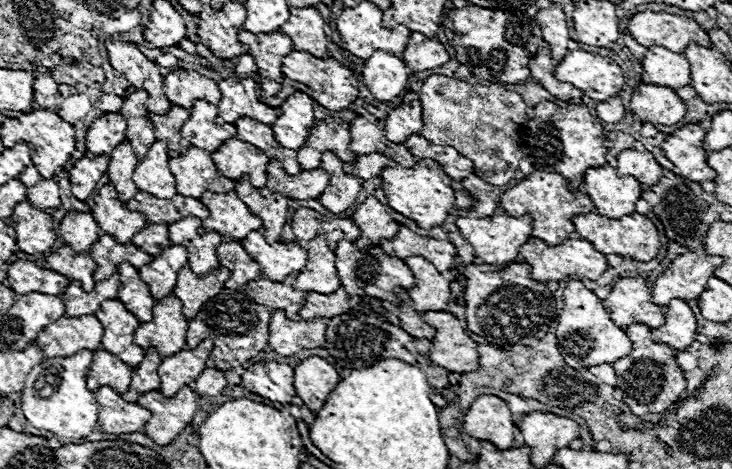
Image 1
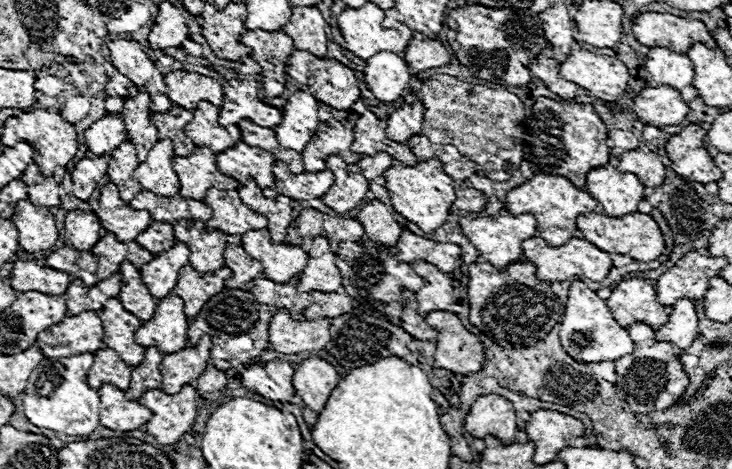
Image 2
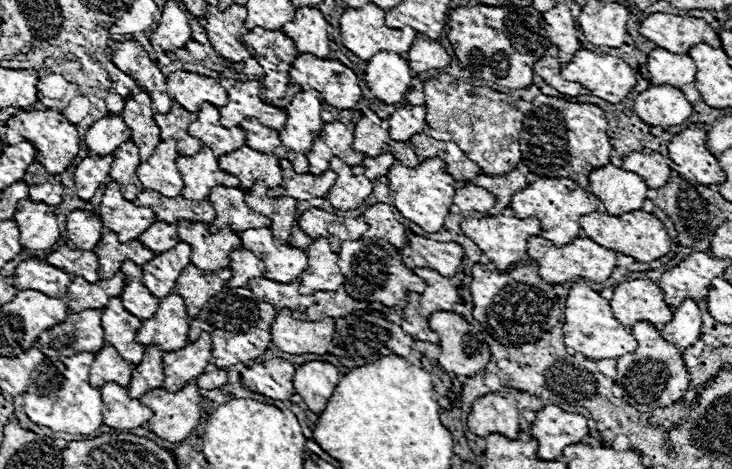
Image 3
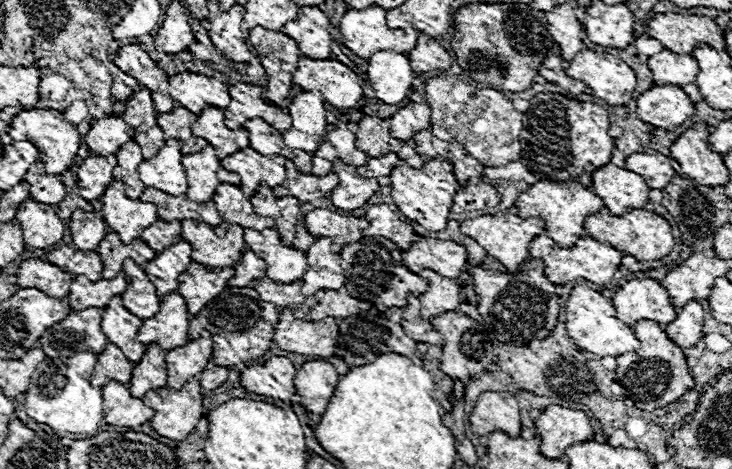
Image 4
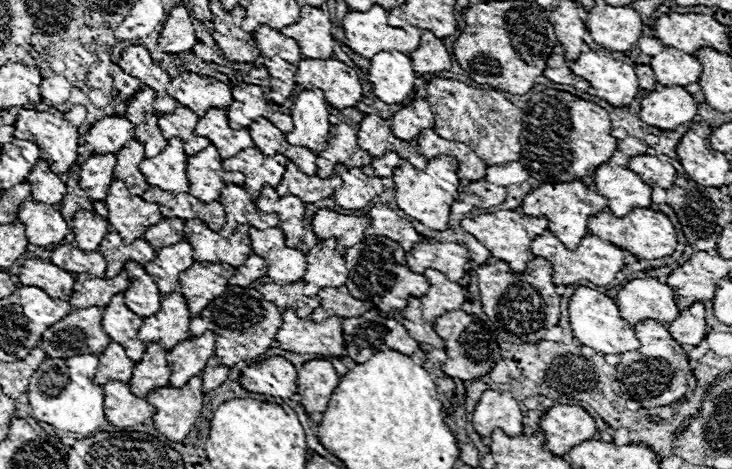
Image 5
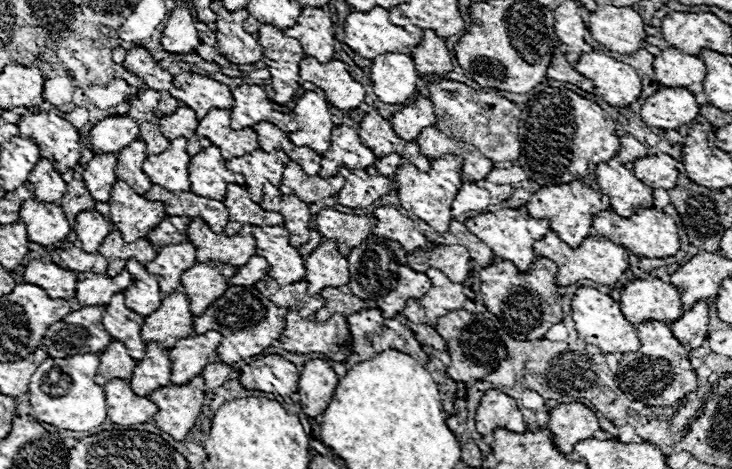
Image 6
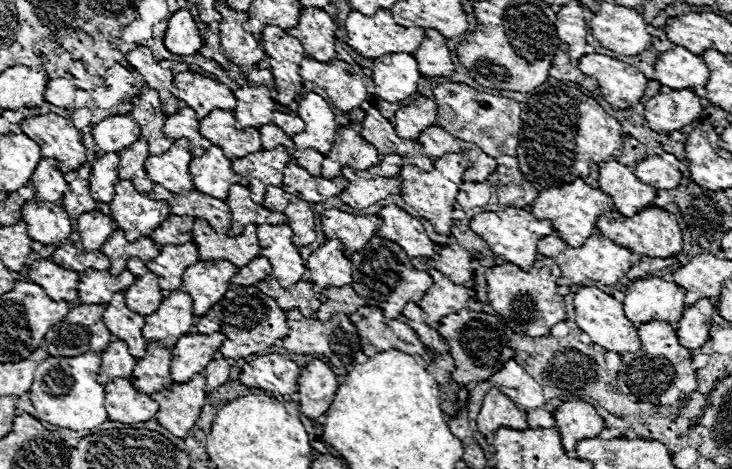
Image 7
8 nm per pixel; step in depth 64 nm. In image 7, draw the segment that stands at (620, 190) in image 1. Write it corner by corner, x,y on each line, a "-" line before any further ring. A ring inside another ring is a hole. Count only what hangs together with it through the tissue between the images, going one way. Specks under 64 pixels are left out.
608,160
600,164
600,190
610,194
616,210
624,216
634,216
646,208
654,206
656,188
640,182
630,166
620,164
618,160

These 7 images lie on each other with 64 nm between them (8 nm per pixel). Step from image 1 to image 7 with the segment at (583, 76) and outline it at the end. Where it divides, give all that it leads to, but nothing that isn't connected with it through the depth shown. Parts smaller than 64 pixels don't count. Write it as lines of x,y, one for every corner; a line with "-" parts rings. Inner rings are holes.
586,54
578,60
578,68
586,76
596,78
604,100
620,110
628,110
640,102
648,84
636,66
604,54

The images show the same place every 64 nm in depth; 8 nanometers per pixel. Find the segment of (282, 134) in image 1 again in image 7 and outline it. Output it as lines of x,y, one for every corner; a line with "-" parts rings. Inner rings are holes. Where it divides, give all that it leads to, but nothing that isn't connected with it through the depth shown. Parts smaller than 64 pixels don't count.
308,92
300,100
296,114
304,120
306,128
304,132
292,136
294,144
298,148
306,148
306,150
312,148
320,154
328,154
332,150
336,128
338,128
330,104
316,92

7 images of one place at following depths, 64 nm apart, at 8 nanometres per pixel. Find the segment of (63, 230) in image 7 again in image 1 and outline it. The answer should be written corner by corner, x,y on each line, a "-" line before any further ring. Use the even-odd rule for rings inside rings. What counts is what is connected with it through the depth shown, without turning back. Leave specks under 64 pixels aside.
26,200
14,206
12,226
16,228
16,244
26,254
46,252
56,242
52,216
30,206

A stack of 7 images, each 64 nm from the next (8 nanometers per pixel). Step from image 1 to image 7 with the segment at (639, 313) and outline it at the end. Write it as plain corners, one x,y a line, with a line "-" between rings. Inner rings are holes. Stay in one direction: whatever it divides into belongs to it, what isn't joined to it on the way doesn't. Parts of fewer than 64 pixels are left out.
658,276
636,280
628,286
622,304
628,320
636,326
652,320
676,324
684,314
684,288

